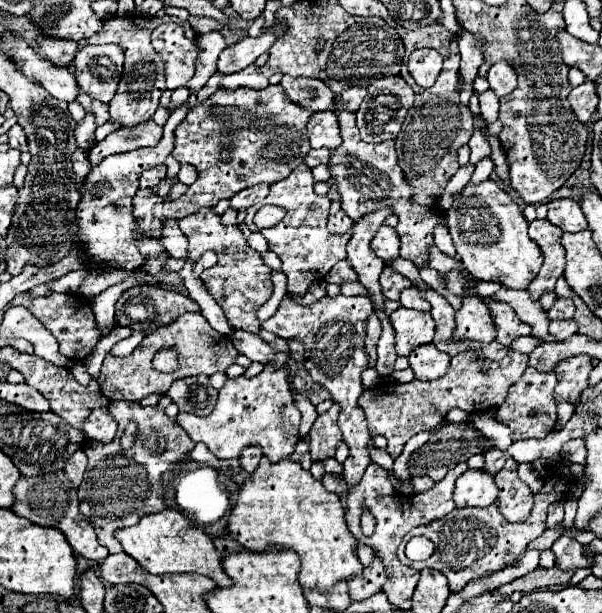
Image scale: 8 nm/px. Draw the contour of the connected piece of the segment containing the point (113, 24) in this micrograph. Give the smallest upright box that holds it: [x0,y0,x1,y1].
[87,16,175,128]

